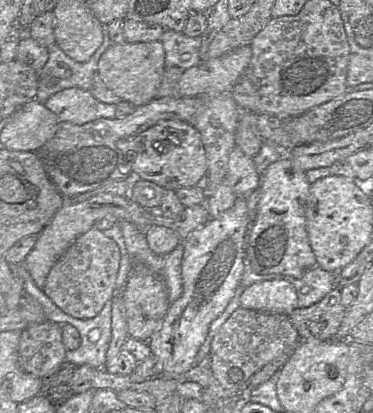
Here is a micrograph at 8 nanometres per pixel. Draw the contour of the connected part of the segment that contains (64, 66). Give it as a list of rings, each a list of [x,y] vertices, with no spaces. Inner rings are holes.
[[[108,24],[102,25],[103,42],[86,62],[74,61],[57,44],[53,44],[47,48],[49,53],[48,60],[44,67],[37,73],[38,89],[35,97],[36,100],[44,103],[53,94],[67,88],[91,89],[93,76],[98,70],[98,61],[111,45],[107,27]],[[49,75],[60,80],[53,86],[45,86],[39,83],[39,77]]]

